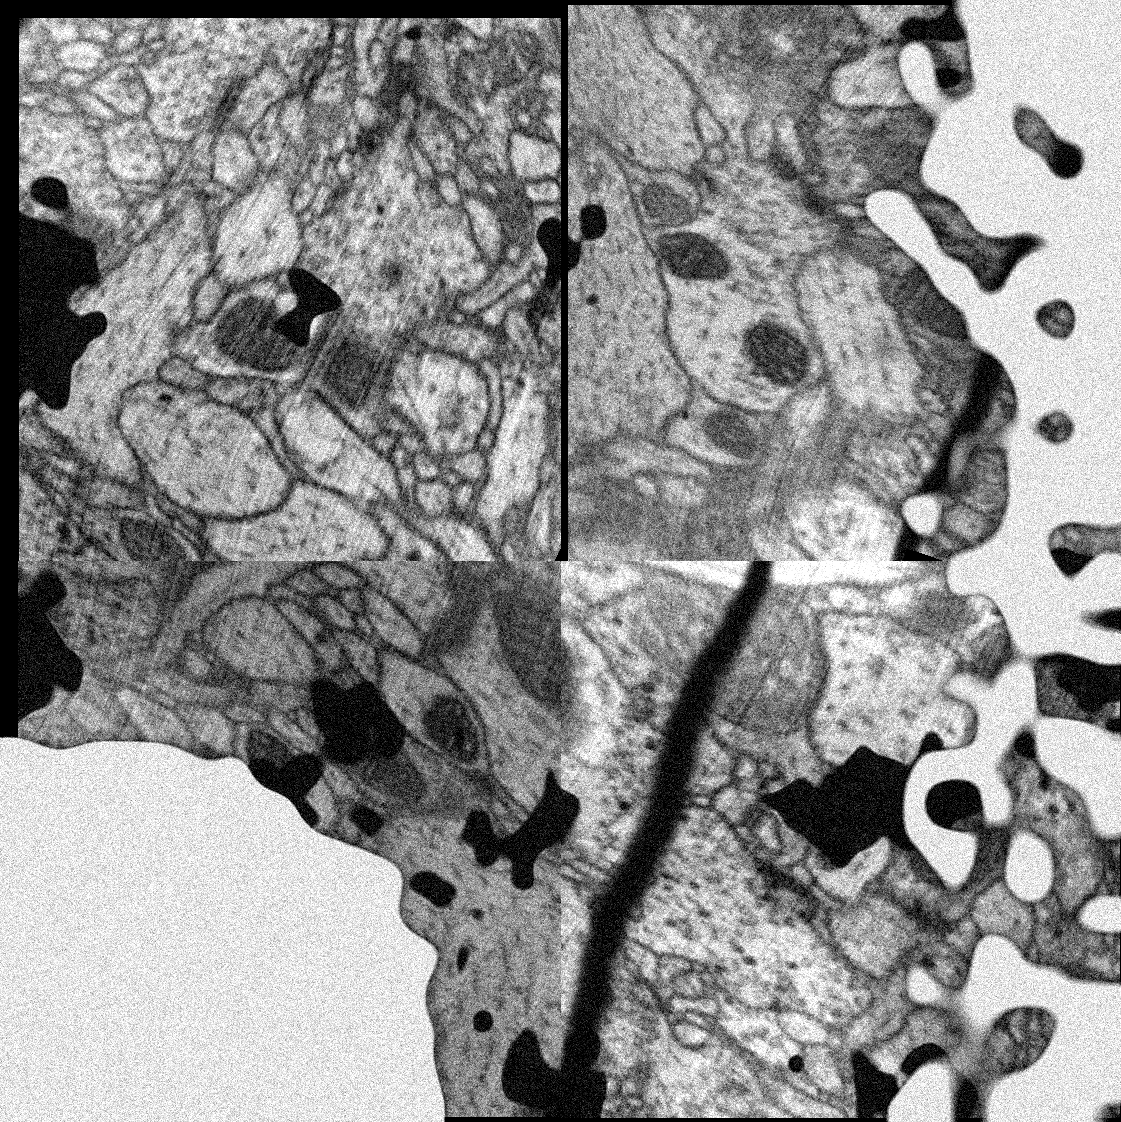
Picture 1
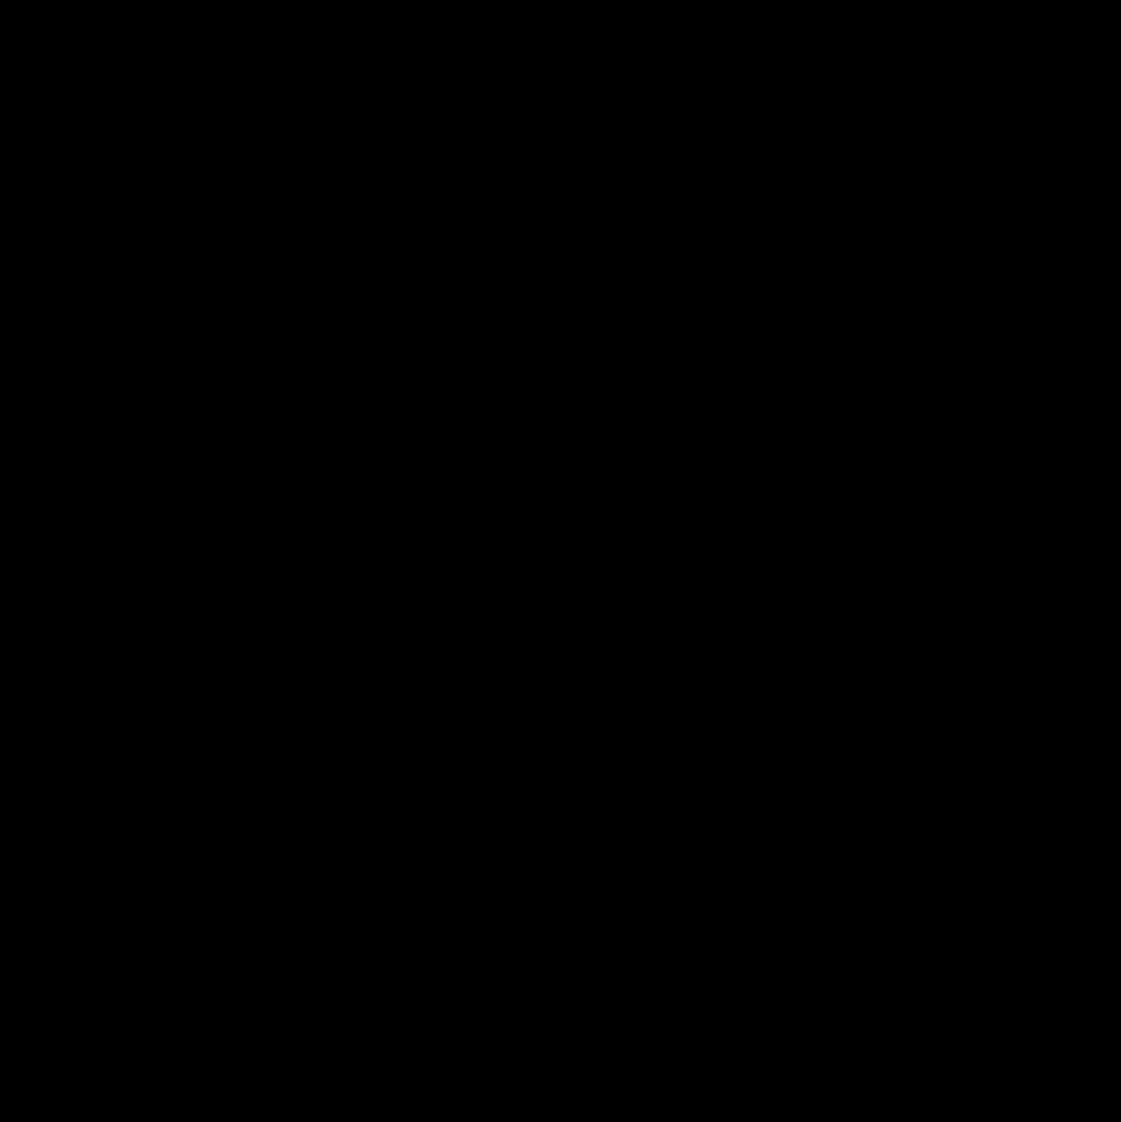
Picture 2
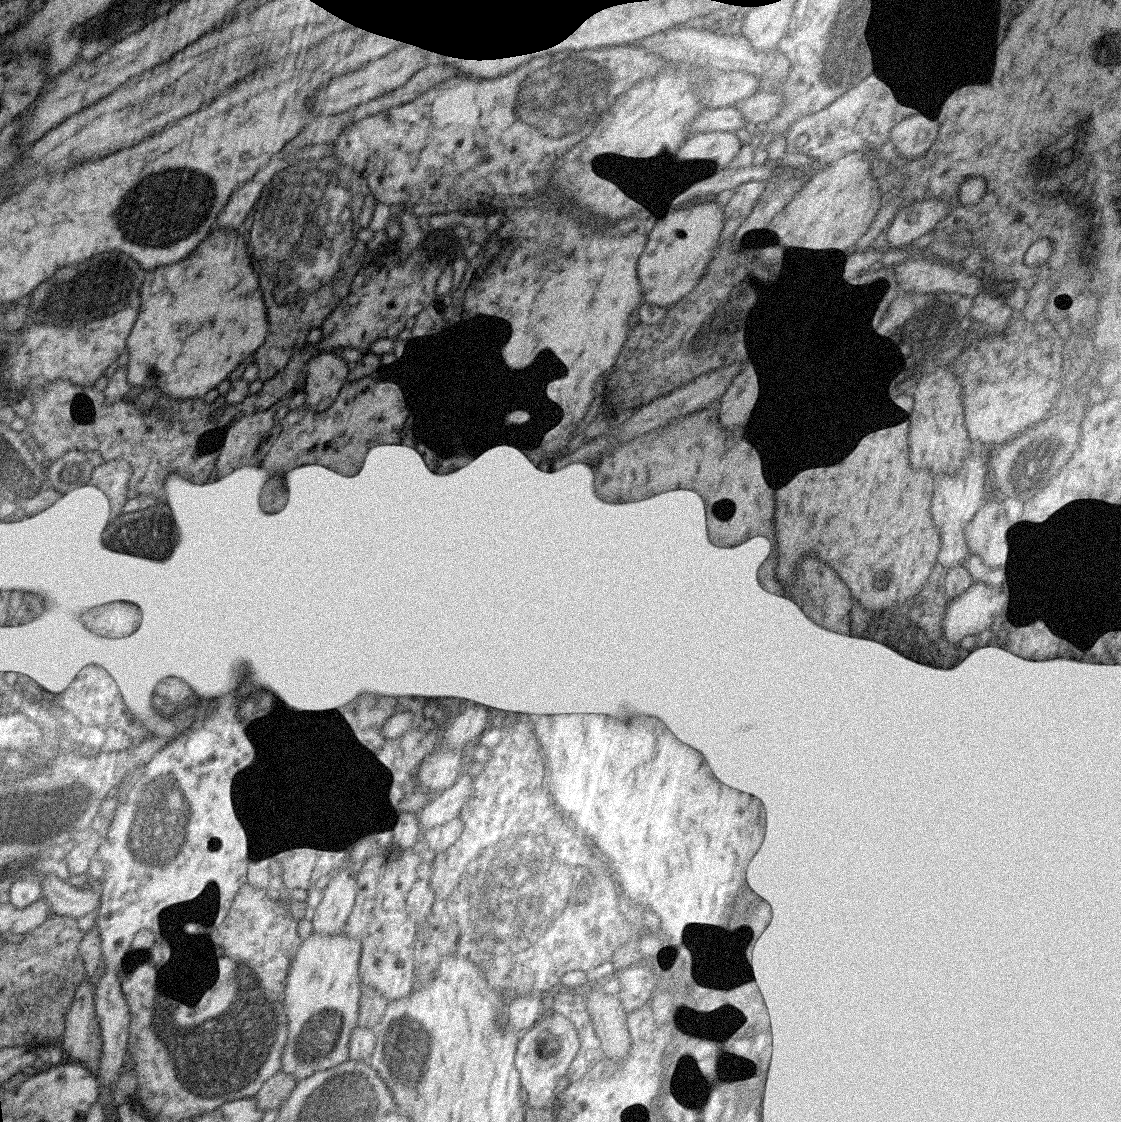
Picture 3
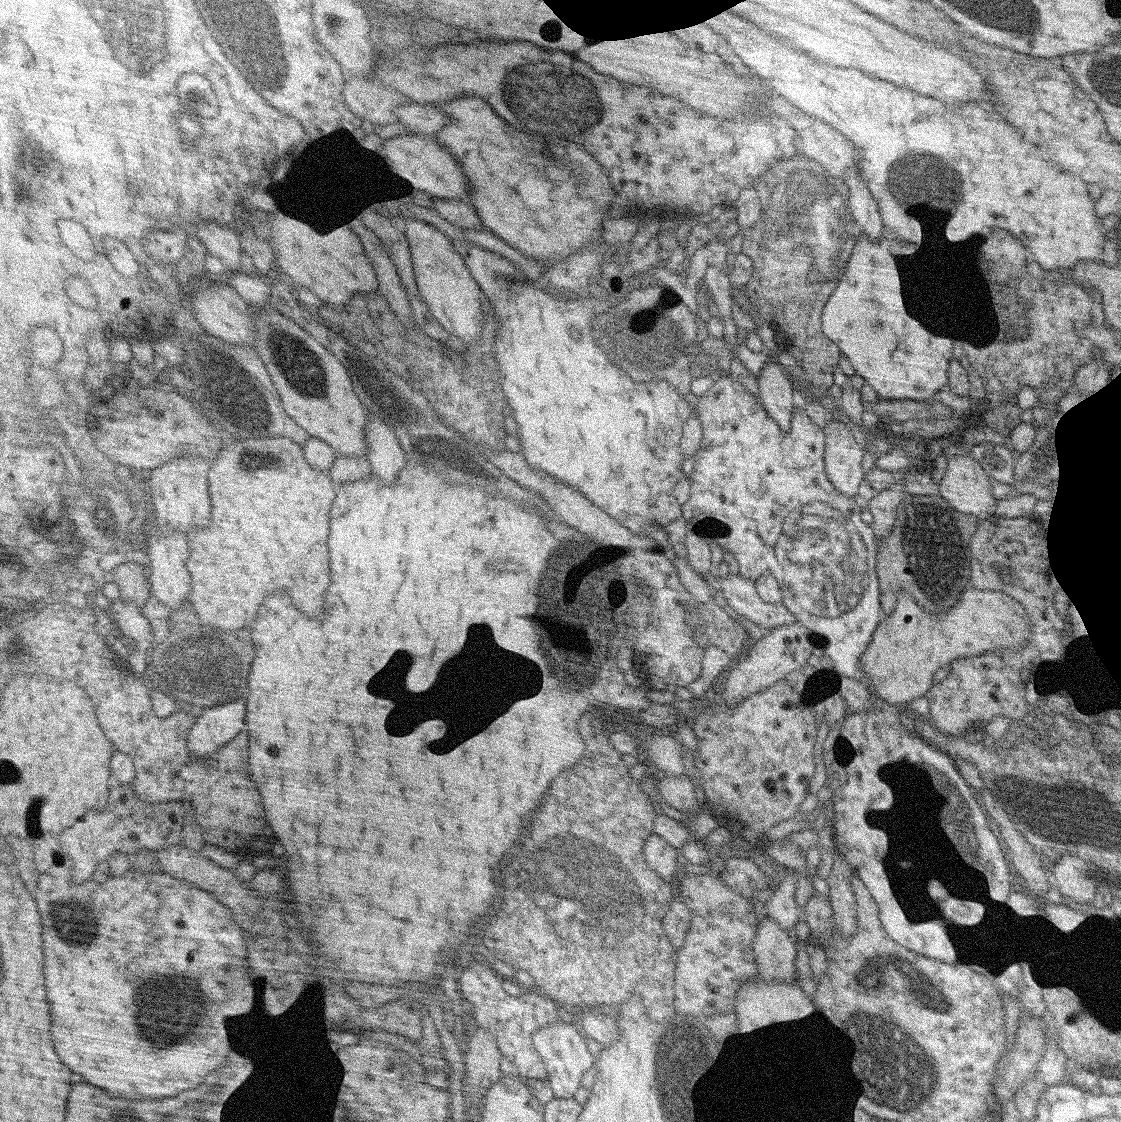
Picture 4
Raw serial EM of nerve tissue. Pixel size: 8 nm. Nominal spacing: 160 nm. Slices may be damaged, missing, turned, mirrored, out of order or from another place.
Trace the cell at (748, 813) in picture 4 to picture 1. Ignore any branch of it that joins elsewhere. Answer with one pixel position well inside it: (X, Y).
(212, 53)

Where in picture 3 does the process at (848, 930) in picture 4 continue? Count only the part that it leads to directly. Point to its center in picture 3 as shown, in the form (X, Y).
(259, 875)

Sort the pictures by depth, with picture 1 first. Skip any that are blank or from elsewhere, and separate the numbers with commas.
1, 3, 4

